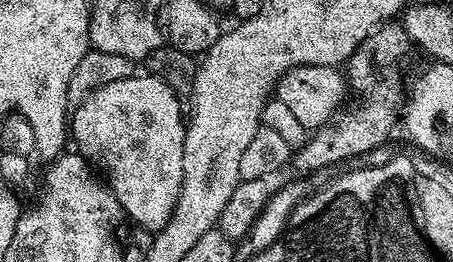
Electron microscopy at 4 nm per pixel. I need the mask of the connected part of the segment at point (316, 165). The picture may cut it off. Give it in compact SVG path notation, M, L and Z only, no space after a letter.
M400 24L382 25L358 44L346 63L346 81L351 93L360 97L360 103L353 110L337 113L329 125L314 131L308 141L295 151L290 162L293 171L301 170L301 175L308 176L312 174L311 170L324 170L335 162L347 163L393 137L392 125L395 122L397 125L398 115L406 102L406 82L400 79L400 61L407 56L408 48L408 33Z

